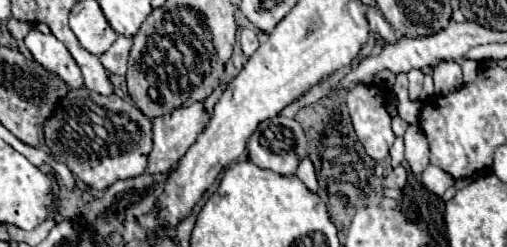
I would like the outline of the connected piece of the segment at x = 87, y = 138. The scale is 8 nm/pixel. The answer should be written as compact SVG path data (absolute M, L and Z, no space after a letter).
M87 88L69 90L57 114L45 124L45 142L69 170L93 190L105 190L117 180L135 178L147 170L147 156L153 148L151 120L117 94L101 96Z

